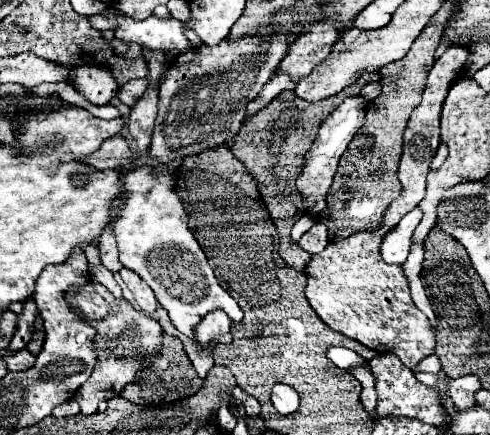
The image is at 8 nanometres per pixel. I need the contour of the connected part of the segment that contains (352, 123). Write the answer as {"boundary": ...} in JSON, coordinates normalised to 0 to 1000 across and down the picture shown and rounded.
{"boundary":[[[716,221],[716,225],[704,225],[704,234],[684,253],[676,257],[655,294],[651,294],[651,308],[639,326],[639,336],[631,340],[631,349],[622,354],[618,363],[618,391],[606,409],[606,432],[610,432],[610,446],[618,451],[618,469],[627,474],[627,483],[635,492],[655,492],[663,478],[667,478],[667,464],[663,464],[663,446],[680,418],[680,405],[688,395],[688,382],[692,382],[692,363],[696,354],[708,345],[716,317],[729,308],[729,299],[741,290],[745,280],[745,253],[749,253],[749,230],[737,225],[737,221]]]}

